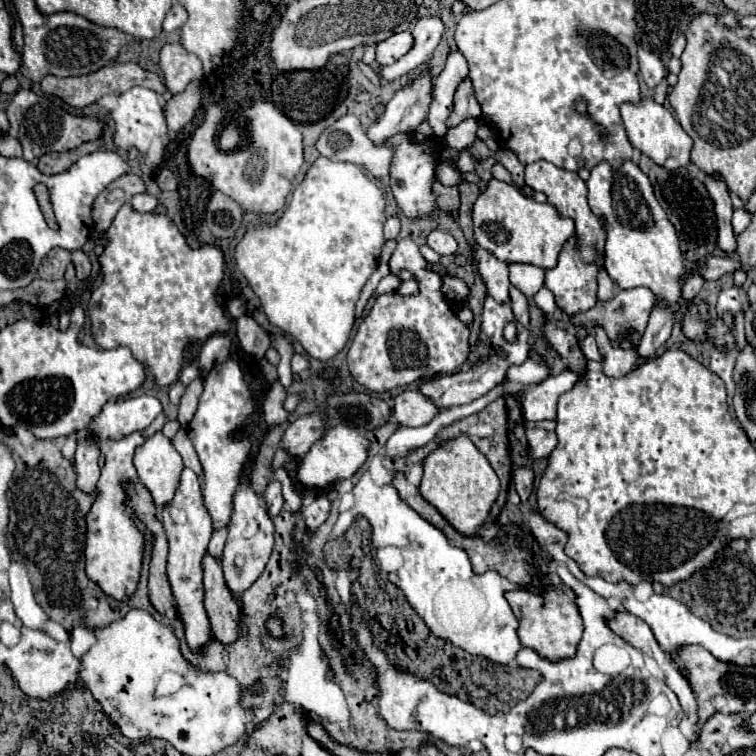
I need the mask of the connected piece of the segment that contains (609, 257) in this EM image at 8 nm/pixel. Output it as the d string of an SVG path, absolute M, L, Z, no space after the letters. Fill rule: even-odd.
M631 161L623 163L619 169L613 169L609 163L599 163L591 169L587 189L591 211L595 215L605 215L605 269L613 283L621 289L643 285L655 291L655 295L659 295L659 307L681 305L683 311L677 315L681 315L683 335L691 341L705 341L709 329L709 305L707 301L685 301L681 295L685 283L681 243L675 227L671 227L665 211L655 199L649 177Z

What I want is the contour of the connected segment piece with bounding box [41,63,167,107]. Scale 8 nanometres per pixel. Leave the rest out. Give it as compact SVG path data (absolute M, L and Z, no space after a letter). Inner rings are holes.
M137 63L105 65L105 67L101 67L99 71L89 73L89 75L83 75L83 77L65 77L65 79L59 79L59 77L47 75L47 77L41 79L41 91L43 91L43 93L55 95L55 97L63 99L65 103L69 103L71 107L85 107L85 105L91 105L91 103L99 101L101 95L121 95L123 91L131 89L133 85L141 85L141 87L153 89L153 91L157 91L157 93L167 91L163 75L157 75L157 73L147 71L147 69L141 69L141 65L137 65Z

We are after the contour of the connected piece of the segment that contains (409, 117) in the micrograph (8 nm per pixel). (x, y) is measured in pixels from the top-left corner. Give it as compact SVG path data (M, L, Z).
M425 71L411 85L397 91L395 97L385 105L383 115L375 119L367 129L369 139L377 147L383 147L385 141L391 139L391 135L413 131L427 117L429 103L431 103L431 77Z

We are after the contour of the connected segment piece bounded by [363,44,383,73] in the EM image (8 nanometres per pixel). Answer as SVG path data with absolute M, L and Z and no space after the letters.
M365 44L363 47L364 47L363 61L369 66L371 66L375 73L377 73L377 71L380 71L383 66L377 63L375 59L375 45Z

